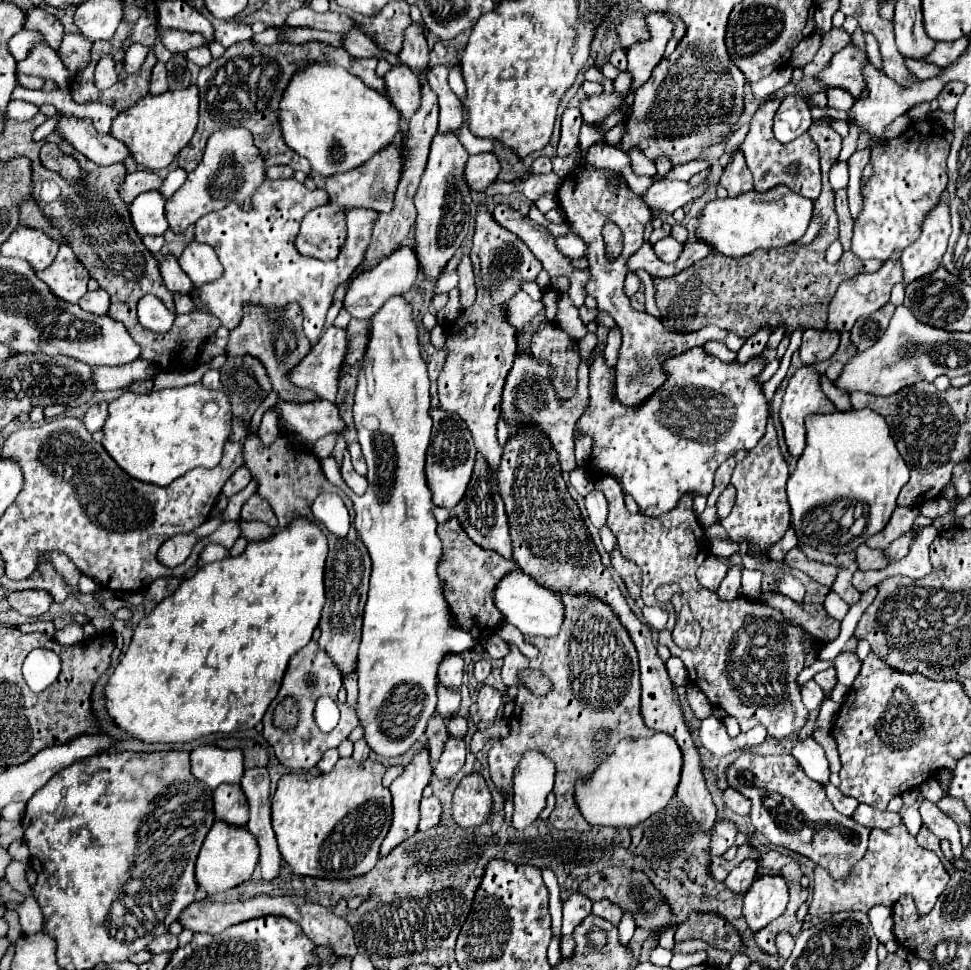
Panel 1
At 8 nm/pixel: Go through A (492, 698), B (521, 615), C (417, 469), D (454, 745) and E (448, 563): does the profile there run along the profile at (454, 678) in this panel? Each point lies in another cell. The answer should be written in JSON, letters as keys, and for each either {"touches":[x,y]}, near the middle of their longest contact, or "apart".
{"A":"apart","B":"apart","C":{"touches":[441,660]},"D":"apart","E":"apart"}

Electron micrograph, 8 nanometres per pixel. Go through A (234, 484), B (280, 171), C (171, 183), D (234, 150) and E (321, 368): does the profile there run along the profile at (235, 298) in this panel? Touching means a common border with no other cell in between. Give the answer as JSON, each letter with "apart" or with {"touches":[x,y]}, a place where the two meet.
{"A":"apart","B":{"touches":[278,179]},"C":"apart","D":{"touches":[234,201]},"E":{"touches":[320,337]}}

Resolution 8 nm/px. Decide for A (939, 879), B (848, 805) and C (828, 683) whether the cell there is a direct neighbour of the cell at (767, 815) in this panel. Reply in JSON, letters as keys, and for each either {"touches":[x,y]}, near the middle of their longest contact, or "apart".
{"A":{"touches":[852,867]},"B":{"touches":[833,804]},"C":"apart"}

